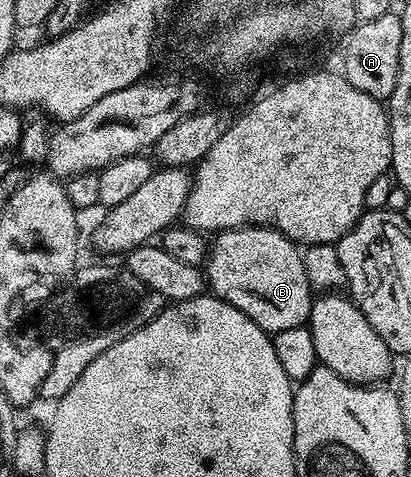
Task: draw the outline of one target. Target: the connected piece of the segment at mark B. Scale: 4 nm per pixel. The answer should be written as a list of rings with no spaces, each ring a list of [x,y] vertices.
[[[265,224],[228,228],[217,233],[209,245],[204,279],[213,295],[236,306],[265,332],[301,328],[309,321],[314,305],[302,254],[303,249],[283,232]]]

